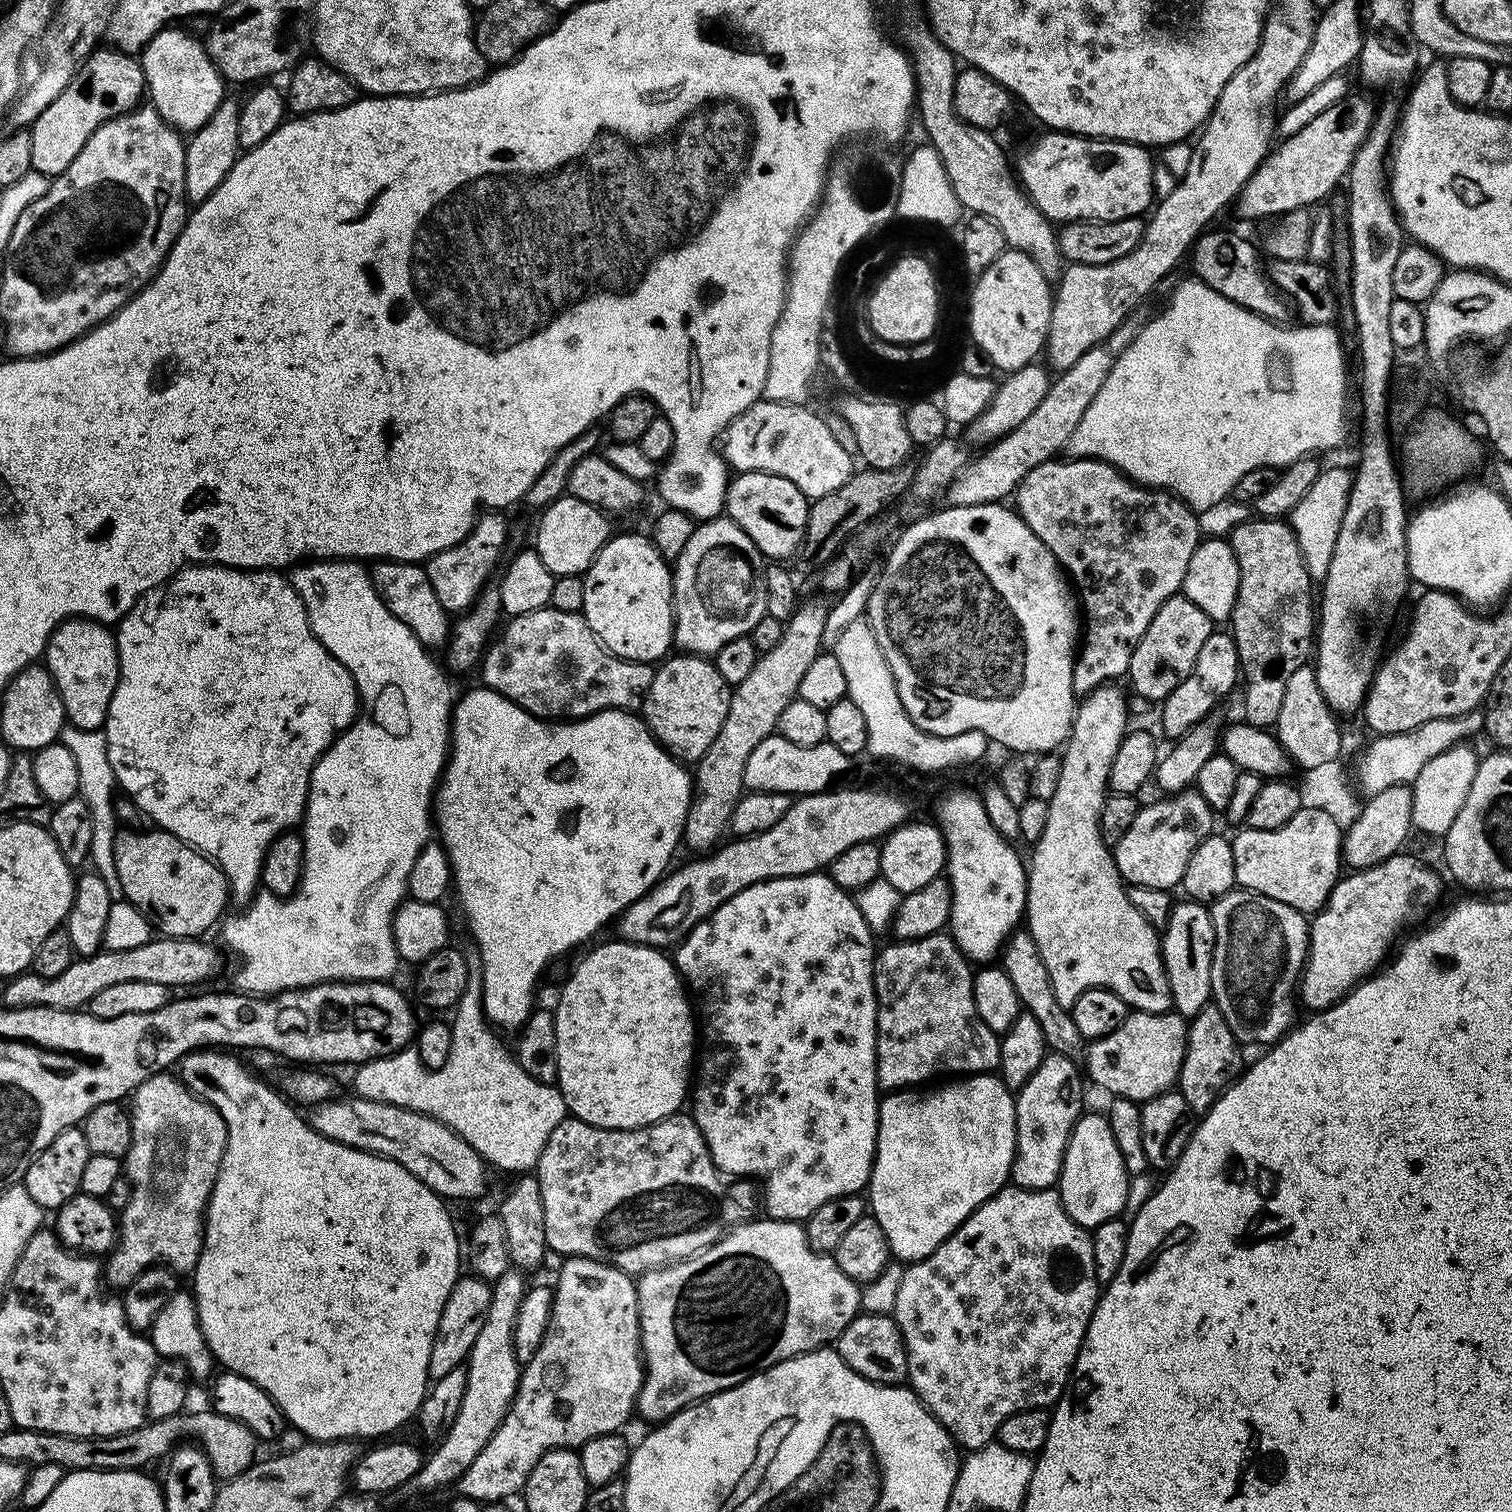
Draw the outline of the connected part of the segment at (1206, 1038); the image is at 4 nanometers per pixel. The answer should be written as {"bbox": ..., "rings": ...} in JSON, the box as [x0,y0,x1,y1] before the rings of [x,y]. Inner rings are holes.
{"bbox":[1178,1002,1242,1114],"rings":[[[1209,1002],[1198,1015],[1191,1017],[1188,1026],[1188,1049],[1182,1058],[1178,1090],[1182,1094],[1182,1098],[1186,1098],[1186,1106],[1190,1106],[1190,1110],[1194,1114],[1203,1114],[1210,1111],[1216,1099],[1228,1089],[1229,1084],[1237,1076],[1241,1075],[1242,1064],[1240,1068],[1239,1047],[1241,1048],[1241,1045],[1238,1043],[1236,1035],[1230,1030],[1226,1018],[1222,1018],[1222,1010],[1218,1010],[1215,1003]]]}

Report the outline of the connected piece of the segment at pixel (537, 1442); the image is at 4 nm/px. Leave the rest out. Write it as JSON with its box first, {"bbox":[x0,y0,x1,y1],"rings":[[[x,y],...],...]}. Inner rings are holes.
{"bbox":[454,1256,645,1502],"rings":[[[581,1256],[567,1257],[561,1264],[563,1265],[560,1268],[560,1273],[556,1276],[556,1284],[554,1283],[552,1320],[548,1324],[548,1330],[542,1338],[538,1350],[523,1365],[520,1384],[516,1387],[516,1396],[508,1407],[506,1418],[502,1418],[502,1422],[498,1426],[498,1430],[494,1430],[490,1442],[486,1442],[482,1454],[478,1454],[478,1458],[474,1458],[474,1462],[470,1462],[470,1470],[466,1470],[466,1474],[462,1474],[462,1478],[456,1481],[454,1488],[455,1491],[460,1491],[457,1493],[461,1497],[477,1502],[507,1501],[507,1496],[512,1496],[515,1492],[516,1495],[523,1493],[526,1478],[530,1478],[530,1470],[534,1470],[534,1466],[538,1466],[538,1458],[542,1458],[542,1454],[555,1448],[576,1450],[581,1444],[590,1442],[590,1438],[598,1438],[602,1434],[611,1432],[620,1432],[623,1429],[623,1424],[636,1412],[636,1400],[640,1396],[640,1388],[644,1384],[645,1370],[640,1346],[640,1299],[636,1293],[637,1281],[620,1268],[600,1263],[594,1259],[584,1259]]]}

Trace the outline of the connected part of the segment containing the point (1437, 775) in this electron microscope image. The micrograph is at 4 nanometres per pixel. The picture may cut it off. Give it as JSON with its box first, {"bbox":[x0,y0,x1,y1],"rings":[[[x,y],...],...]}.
{"bbox":[1411,744,1479,838],"rings":[[[1457,744],[1438,754],[1424,765],[1420,774],[1411,785],[1411,816],[1413,827],[1426,834],[1434,834],[1436,838],[1448,832],[1450,825],[1458,816],[1459,810],[1466,800],[1470,783],[1474,780],[1479,759],[1473,747]]]}

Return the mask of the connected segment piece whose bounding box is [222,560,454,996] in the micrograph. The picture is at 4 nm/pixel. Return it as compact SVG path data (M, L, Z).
M313 560L301 563L293 567L290 579L294 590L302 598L306 606L306 614L318 642L326 646L326 650L350 674L356 683L356 691L360 694L362 711L357 715L353 724L347 725L333 740L321 756L316 759L314 770L310 774L310 786L308 787L308 805L304 808L302 821L302 835L304 838L304 862L300 874L300 886L291 896L285 896L279 901L276 908L276 920L260 920L260 908L256 902L249 903L247 907L240 910L237 916L229 915L223 921L224 944L223 947L233 952L240 959L240 969L236 972L235 987L245 994L258 996L270 996L277 992L288 992L292 988L309 988L315 984L328 984L332 980L382 980L392 978L398 965L398 957L395 951L376 952L380 944L388 944L392 939L392 913L404 903L406 899L406 885L410 866L414 866L414 858L430 843L431 834L434 832L434 797L440 783L440 777L444 774L444 766L450 755L450 721L454 707L454 695L448 680L444 677L445 669L436 668L431 660L429 649L416 637L414 630L406 626L406 622L398 622L390 610L386 610L386 602L376 593L372 584L369 569L363 563L354 560Z

